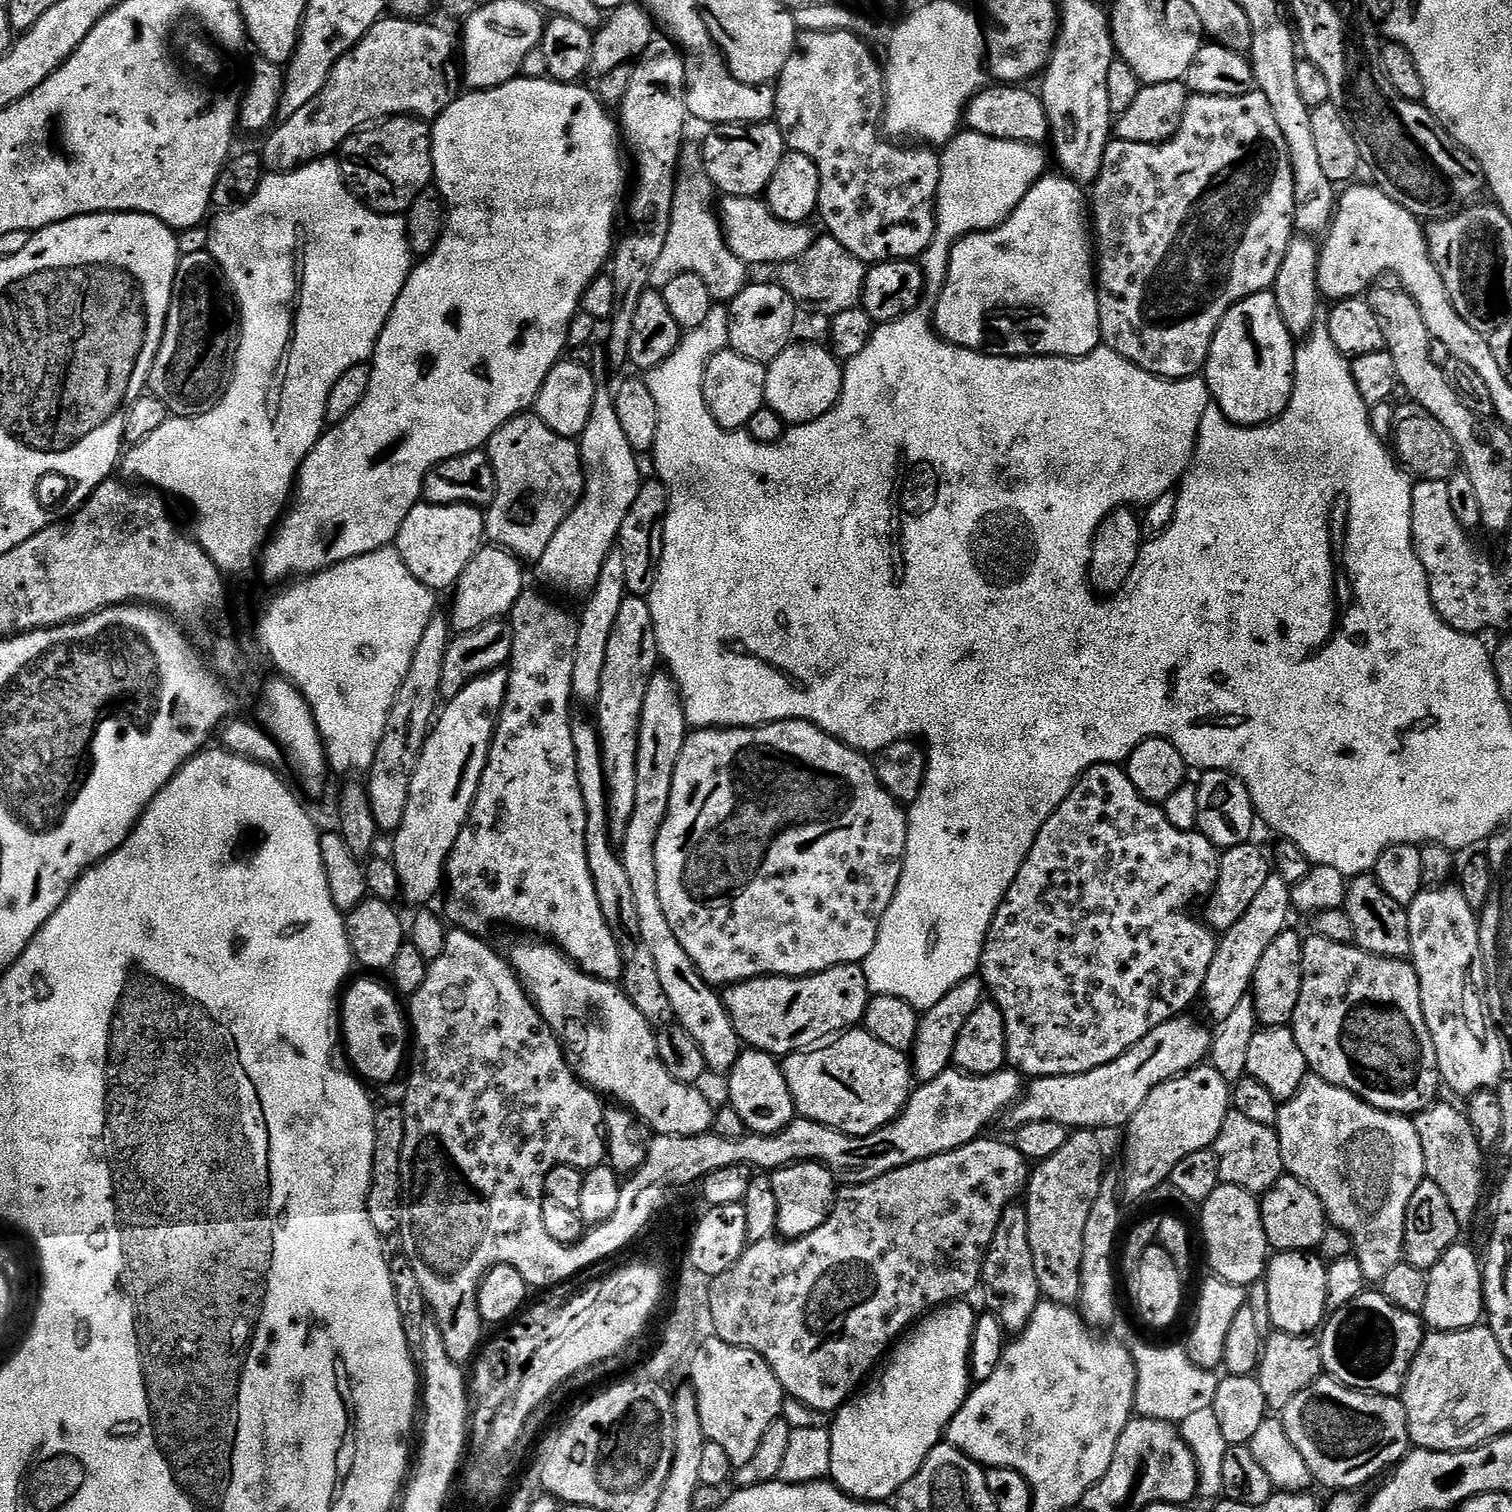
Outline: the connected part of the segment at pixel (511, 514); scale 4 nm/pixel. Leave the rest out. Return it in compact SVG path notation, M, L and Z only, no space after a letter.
M521 414L506 422L506 426L499 428L488 439L486 451L496 475L496 497L492 504L487 505L484 522L487 539L495 547L505 548L521 561L540 560L542 554L546 554L546 546L550 546L550 538L558 534L558 526L566 522L584 492L584 463L580 457L580 445L573 437L550 430L540 416Z

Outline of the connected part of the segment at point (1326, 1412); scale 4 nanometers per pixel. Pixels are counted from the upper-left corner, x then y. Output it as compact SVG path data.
M1327 1374L1297 1394L1284 1408L1282 1419L1290 1442L1306 1458L1313 1481L1331 1490L1360 1490L1379 1472L1387 1473L1399 1464L1410 1451L1403 1399L1347 1388Z

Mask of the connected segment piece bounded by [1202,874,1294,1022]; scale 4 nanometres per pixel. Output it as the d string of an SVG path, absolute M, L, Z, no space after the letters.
M1269 874L1262 890L1250 902L1250 910L1234 922L1219 937L1214 962L1210 962L1210 970L1204 979L1202 1004L1208 1007L1213 1021L1219 1022L1230 1018L1230 1013L1237 1008L1238 1002L1249 995L1252 990L1252 979L1258 970L1258 962L1262 962L1262 954L1266 954L1266 946L1278 938L1288 927L1288 915L1293 915L1292 889L1281 876Z

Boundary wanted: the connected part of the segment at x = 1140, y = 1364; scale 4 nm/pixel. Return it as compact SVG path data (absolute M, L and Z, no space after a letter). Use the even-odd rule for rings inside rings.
M1132 1344L1130 1348L1136 1363L1136 1406L1137 1417L1146 1420L1166 1420L1179 1425L1197 1410L1206 1410L1214 1402L1218 1383L1215 1371L1200 1368L1188 1356L1183 1347L1155 1348L1152 1344Z

